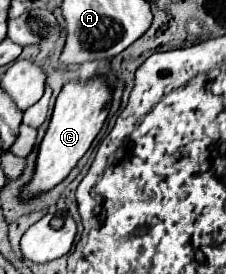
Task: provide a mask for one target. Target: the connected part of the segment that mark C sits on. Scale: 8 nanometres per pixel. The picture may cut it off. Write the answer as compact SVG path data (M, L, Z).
M91 78L87 84L67 82L63 86L61 94L57 96L51 120L49 120L49 128L39 146L33 178L21 188L19 200L23 200L23 202L33 200L33 198L49 192L51 188L55 188L59 182L63 182L69 176L73 166L91 148L91 142L99 134L99 130L107 118L109 104L111 104L111 90L103 78Z

